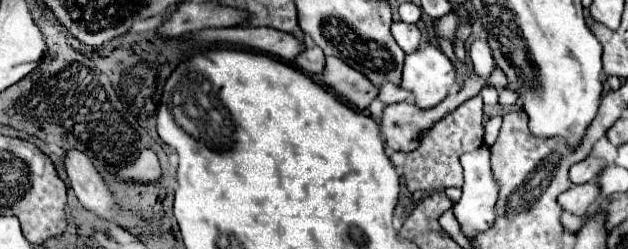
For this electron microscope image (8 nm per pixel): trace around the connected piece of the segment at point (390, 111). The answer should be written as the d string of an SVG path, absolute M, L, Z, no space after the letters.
M471 74L471 76L467 78L465 86L463 86L455 96L447 96L439 106L435 106L435 108L431 108L431 110L419 110L415 104L409 104L409 102L399 102L399 104L387 106L387 108L383 110L383 118L381 118L381 134L383 134L385 142L387 142L387 146L391 146L393 150L405 150L405 152L413 150L413 148L417 146L421 134L423 134L425 130L429 130L429 128L435 124L435 120L441 120L445 114L449 114L449 112L455 110L459 104L463 104L467 98L477 96L479 90L483 88L483 84L485 84L485 82L483 82L479 76Z

